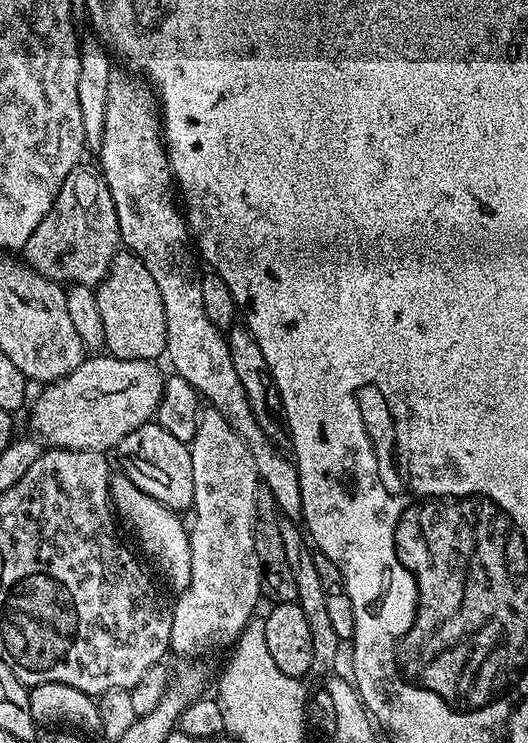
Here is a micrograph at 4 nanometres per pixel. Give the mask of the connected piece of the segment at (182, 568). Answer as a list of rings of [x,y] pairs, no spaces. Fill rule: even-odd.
[[[123,474],[113,475],[111,494],[112,506],[119,523],[136,535],[141,548],[139,551],[144,551],[160,567],[161,574],[174,587],[180,588],[176,590],[186,590],[192,581],[192,550],[188,541],[189,529],[185,521],[184,524],[180,521],[181,513],[167,508],[162,502],[158,502],[158,498],[150,498],[150,494],[142,494],[142,490],[138,490],[138,486],[134,486],[134,482],[130,482],[130,478]]]

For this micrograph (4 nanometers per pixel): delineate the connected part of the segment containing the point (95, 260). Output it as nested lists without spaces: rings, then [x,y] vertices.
[[[78,166],[60,187],[46,218],[24,244],[22,256],[37,276],[45,276],[64,286],[99,285],[108,273],[116,253],[121,251],[120,223],[108,183],[99,171]]]

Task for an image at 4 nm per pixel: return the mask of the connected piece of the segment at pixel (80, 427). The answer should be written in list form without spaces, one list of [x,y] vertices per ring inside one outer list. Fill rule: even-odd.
[[[92,354],[89,360],[73,367],[67,376],[43,389],[44,393],[32,408],[32,428],[45,445],[53,448],[69,448],[83,452],[107,453],[143,424],[149,423],[156,415],[156,407],[164,398],[166,387],[165,373],[156,369],[150,360],[120,360],[111,354]]]

